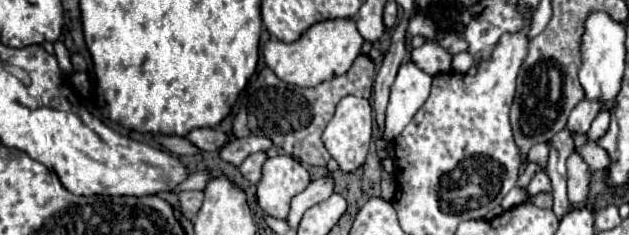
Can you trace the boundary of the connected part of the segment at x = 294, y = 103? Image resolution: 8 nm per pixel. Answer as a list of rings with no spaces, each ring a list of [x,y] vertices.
[[[359,55],[351,69],[345,75],[339,75],[331,81],[319,83],[315,87],[297,87],[283,83],[269,67],[263,67],[255,79],[245,87],[239,99],[239,113],[233,121],[233,135],[265,135],[269,137],[277,149],[285,151],[291,157],[297,157],[309,165],[327,165],[331,155],[321,141],[325,125],[331,121],[337,103],[345,95],[371,97],[375,81],[375,65],[367,55]]]

